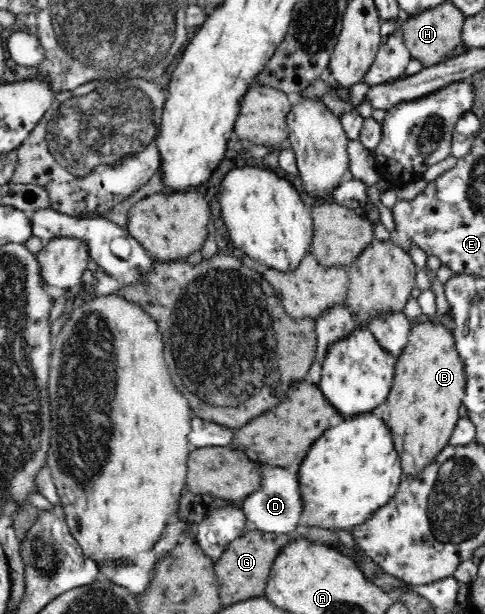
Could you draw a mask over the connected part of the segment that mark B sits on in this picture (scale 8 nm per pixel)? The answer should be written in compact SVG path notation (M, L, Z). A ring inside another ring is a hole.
M423 317L414 322L409 330L409 340L397 356L392 386L383 404L375 413L381 415L395 439L395 449L401 456L404 475L421 472L435 456L450 442L452 428L459 416L459 406L466 396L465 364L459 355L454 340L453 330L444 326L440 319L431 320Z

